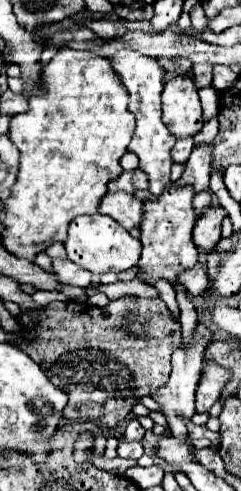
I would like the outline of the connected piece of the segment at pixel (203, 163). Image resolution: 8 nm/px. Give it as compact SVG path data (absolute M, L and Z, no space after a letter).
M211 144L209 146L195 146L181 178L173 184L177 186L191 186L197 192L203 192L209 188L209 176L211 176Z

